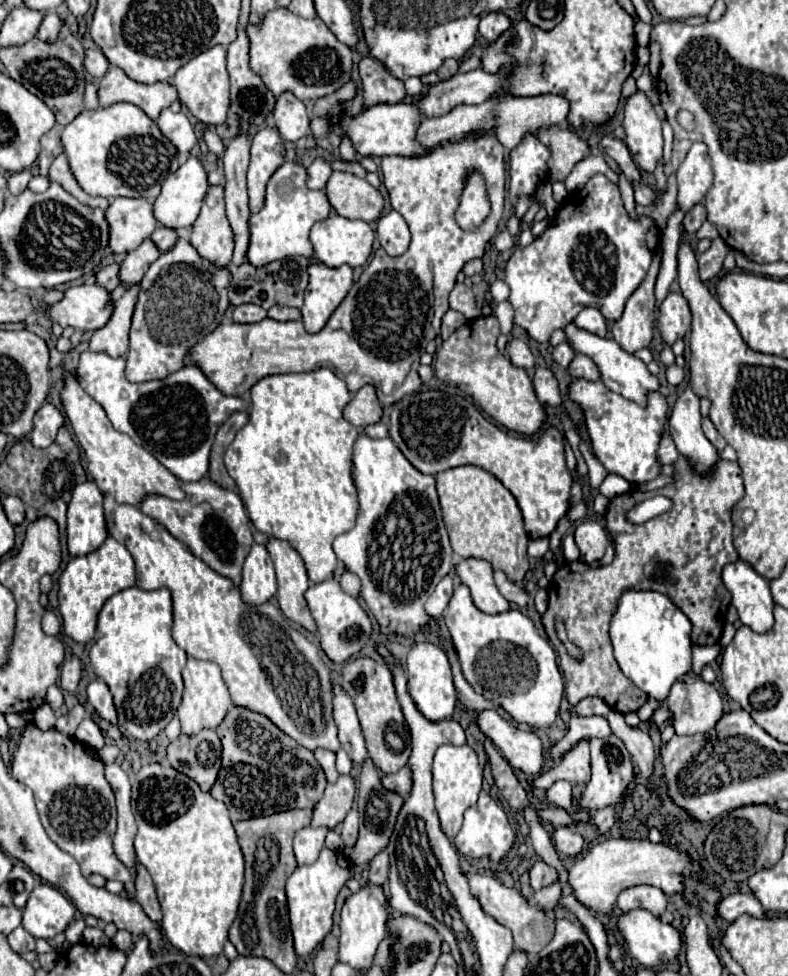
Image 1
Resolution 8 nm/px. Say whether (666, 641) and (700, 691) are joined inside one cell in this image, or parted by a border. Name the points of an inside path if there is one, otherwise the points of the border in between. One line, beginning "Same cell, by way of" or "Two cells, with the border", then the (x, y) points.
Two cells, with the border (649, 698), (663, 700), (670, 693), (670, 688), (674, 685), (674, 682), (682, 674), (692, 669)

